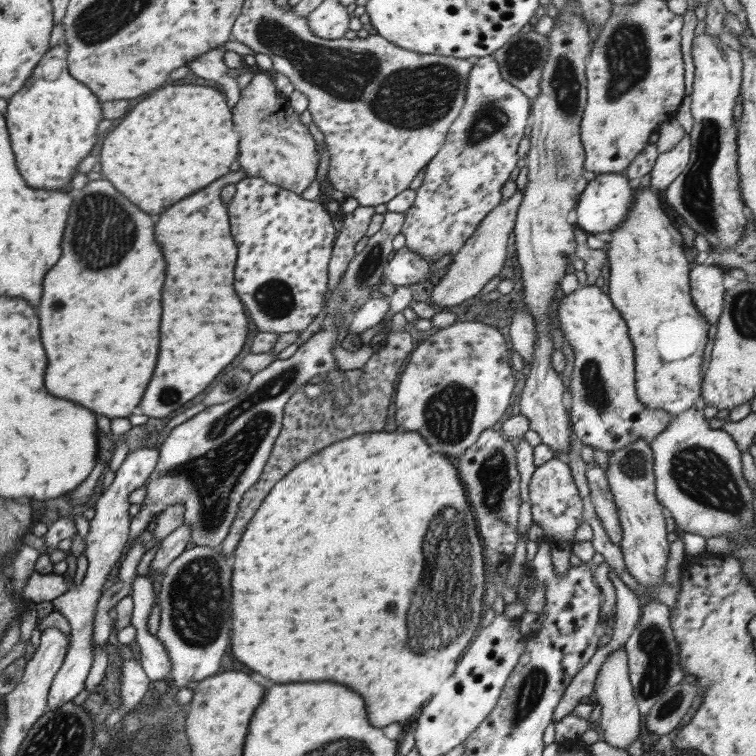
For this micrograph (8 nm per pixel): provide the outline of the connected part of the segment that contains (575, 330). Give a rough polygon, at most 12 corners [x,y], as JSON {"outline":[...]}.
{"outline":[[608,294],[560,300],[574,352],[573,432],[610,454],[674,420],[635,389],[626,321]]}

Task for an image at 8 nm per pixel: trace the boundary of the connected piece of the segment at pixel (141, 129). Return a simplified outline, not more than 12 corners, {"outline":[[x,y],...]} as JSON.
{"outline":[[168,85],[104,138],[102,174],[144,212],[228,174],[225,93]]}

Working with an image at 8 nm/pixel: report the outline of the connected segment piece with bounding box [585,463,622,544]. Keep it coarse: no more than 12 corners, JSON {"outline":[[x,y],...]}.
{"outline":[[585,468],[596,514],[614,544],[622,527],[605,471]]}

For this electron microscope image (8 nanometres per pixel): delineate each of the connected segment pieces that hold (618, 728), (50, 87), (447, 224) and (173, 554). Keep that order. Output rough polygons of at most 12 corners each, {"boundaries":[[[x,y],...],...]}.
{"boundaries":[[[625,646],[595,680],[603,740],[626,751],[640,740]],[[63,40],[7,101],[28,188],[64,192],[96,144],[101,102]],[[475,60],[401,228],[454,255],[518,164],[532,101]],[[189,524],[161,540],[149,574],[162,574],[191,542]]]}

